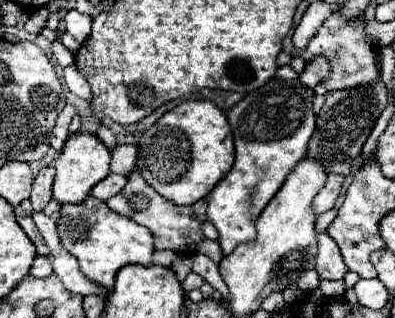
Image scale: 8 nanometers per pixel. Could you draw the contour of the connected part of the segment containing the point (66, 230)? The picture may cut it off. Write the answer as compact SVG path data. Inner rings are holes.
M87 196L79 204L63 204L61 220L57 222L57 232L65 250L69 250L77 260L81 272L95 284L103 288L113 288L115 274L127 264L149 266L153 256L153 234L125 216L111 212L105 202Z

